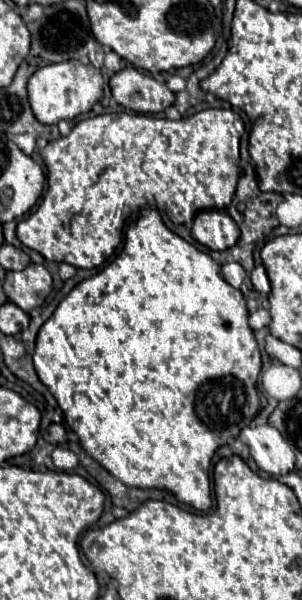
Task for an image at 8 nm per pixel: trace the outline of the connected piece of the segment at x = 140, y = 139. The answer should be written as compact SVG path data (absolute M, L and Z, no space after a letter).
M209 108L197 112L189 116L182 117L177 122L167 120L167 118L149 118L143 114L129 114L129 112L121 112L121 114L101 114L95 118L85 118L81 122L75 124L75 128L71 130L69 136L63 136L59 140L53 140L45 146L43 150L43 162L47 166L47 194L43 196L39 208L35 210L35 214L31 214L27 220L17 224L17 238L21 240L21 244L25 244L27 248L37 250L39 254L43 254L47 260L53 262L67 262L73 264L77 268L95 268L99 264L103 264L113 250L119 246L121 242L121 230L123 230L123 222L127 220L127 216L135 210L135 208L157 208L159 212L165 212L173 224L189 224L195 214L199 210L223 210L231 204L233 194L235 194L235 186L237 186L237 178L240 176L240 140L245 132L244 124L240 116L231 109Z

